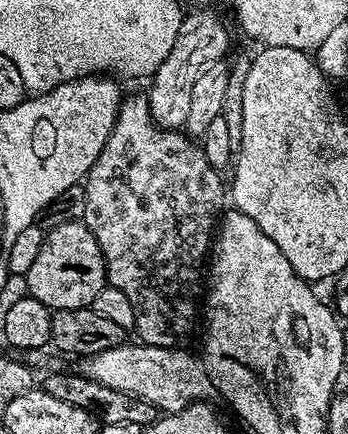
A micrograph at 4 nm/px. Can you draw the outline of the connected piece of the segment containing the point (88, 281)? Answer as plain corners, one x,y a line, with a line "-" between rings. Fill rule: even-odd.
82,220
61,223
44,236
43,246
25,276
27,292
52,309
86,309
107,284
107,265
95,236

